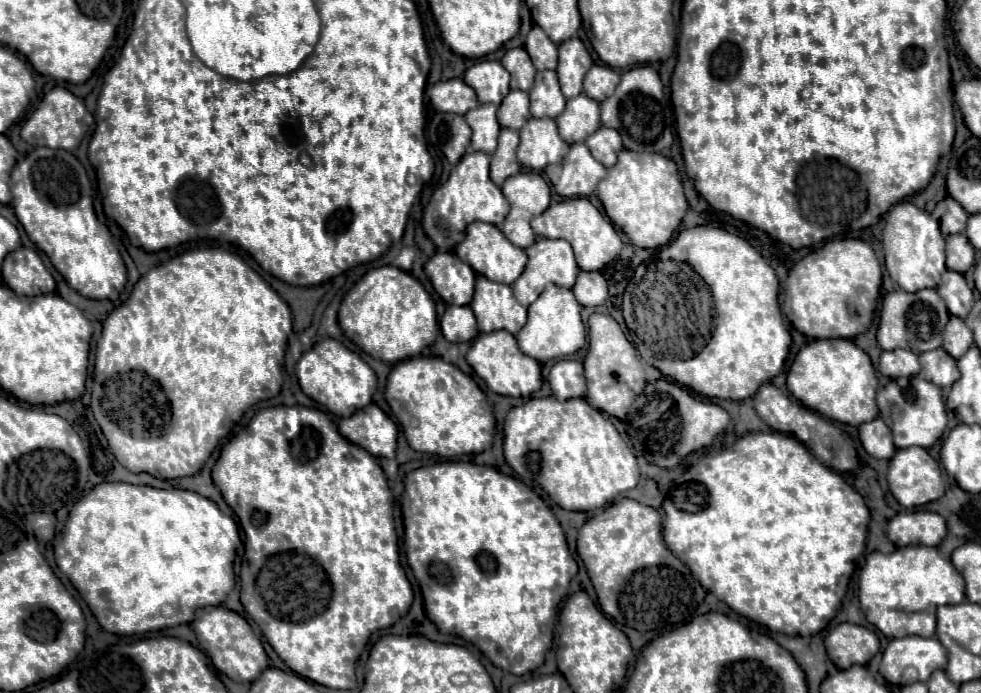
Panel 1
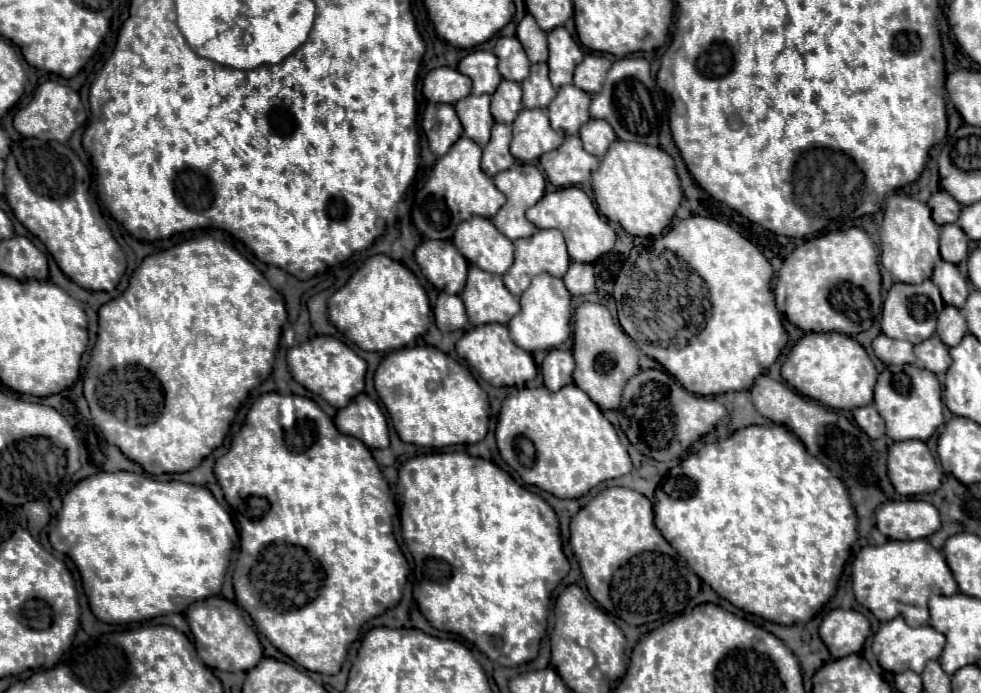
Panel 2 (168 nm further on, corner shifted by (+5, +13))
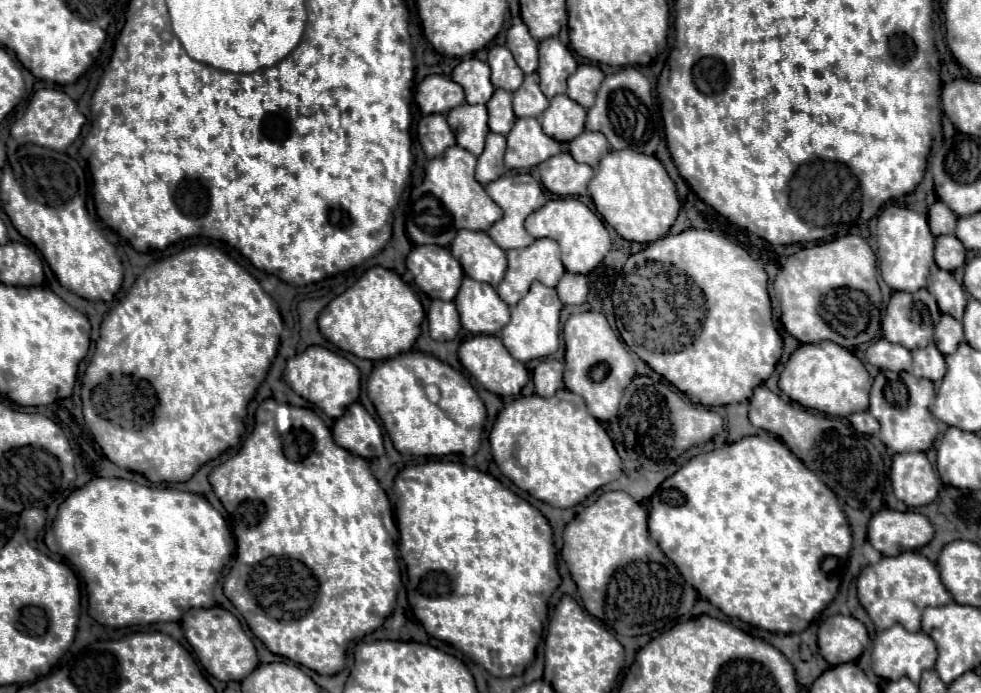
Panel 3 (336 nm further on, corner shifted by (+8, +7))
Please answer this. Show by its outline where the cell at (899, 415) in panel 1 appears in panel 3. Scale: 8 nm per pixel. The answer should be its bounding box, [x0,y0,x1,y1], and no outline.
[869,371,937,453]

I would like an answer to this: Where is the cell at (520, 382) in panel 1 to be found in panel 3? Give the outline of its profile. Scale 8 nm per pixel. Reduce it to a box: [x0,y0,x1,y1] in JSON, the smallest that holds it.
[459,335,529,397]

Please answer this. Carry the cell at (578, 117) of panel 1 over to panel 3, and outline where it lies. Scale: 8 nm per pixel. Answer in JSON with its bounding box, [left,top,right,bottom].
[541,95,587,141]

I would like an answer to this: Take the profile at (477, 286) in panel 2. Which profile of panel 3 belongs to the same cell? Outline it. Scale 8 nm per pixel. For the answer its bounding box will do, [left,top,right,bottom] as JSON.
[453,277,509,335]

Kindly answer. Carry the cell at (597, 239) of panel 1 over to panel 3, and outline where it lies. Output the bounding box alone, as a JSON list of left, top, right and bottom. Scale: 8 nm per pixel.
[525,199,611,275]

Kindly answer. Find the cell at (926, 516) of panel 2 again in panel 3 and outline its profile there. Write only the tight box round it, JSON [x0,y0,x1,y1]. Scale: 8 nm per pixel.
[869,509,933,557]

